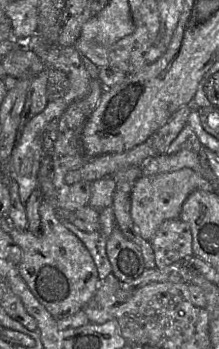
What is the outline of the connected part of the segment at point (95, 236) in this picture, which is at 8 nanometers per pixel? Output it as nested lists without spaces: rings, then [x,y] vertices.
[[[58,213],[57,215],[65,227],[75,234],[88,249],[97,267],[100,281],[104,280],[112,272],[112,266],[106,252],[107,238],[109,236],[104,236],[101,231],[81,231],[71,222],[63,219]]]

